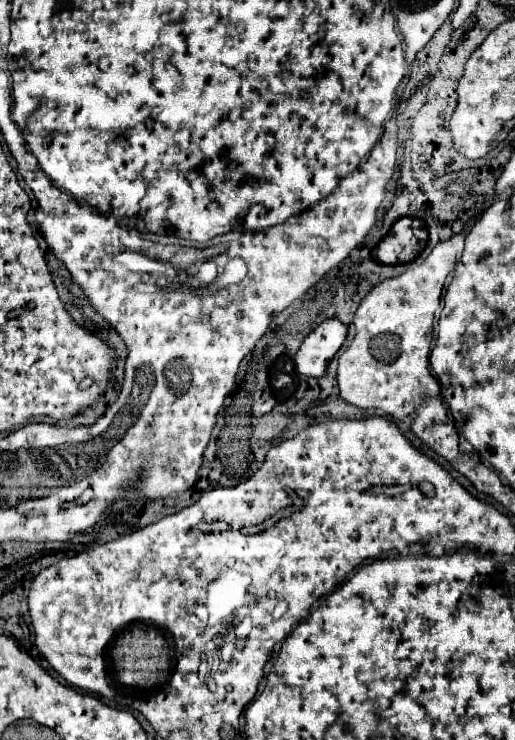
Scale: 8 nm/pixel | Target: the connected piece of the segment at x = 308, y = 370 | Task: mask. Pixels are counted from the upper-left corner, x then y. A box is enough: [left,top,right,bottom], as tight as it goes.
[294,318,346,376]

